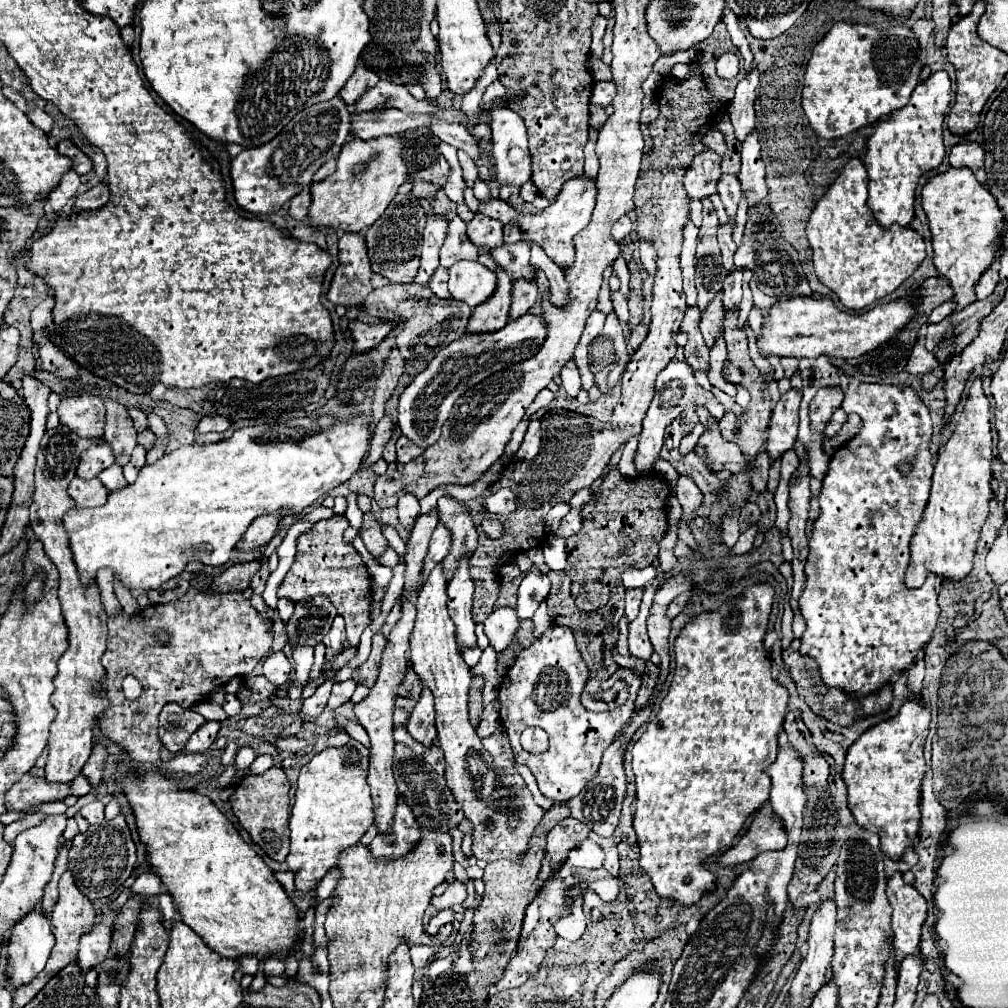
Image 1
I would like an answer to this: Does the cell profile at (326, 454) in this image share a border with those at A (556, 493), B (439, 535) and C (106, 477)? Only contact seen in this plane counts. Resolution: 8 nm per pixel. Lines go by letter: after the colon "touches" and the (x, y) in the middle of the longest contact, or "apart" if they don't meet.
A: apart
B: apart
C: touches (118, 487)

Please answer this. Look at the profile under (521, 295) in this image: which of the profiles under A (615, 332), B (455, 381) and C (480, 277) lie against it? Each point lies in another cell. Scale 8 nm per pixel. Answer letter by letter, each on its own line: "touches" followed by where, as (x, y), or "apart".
A: apart
B: touches (518, 316)
C: apart

